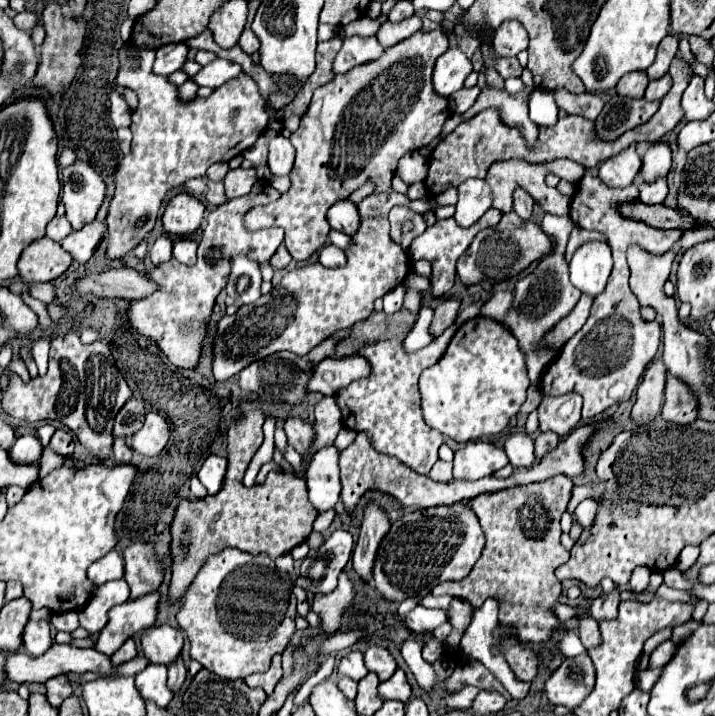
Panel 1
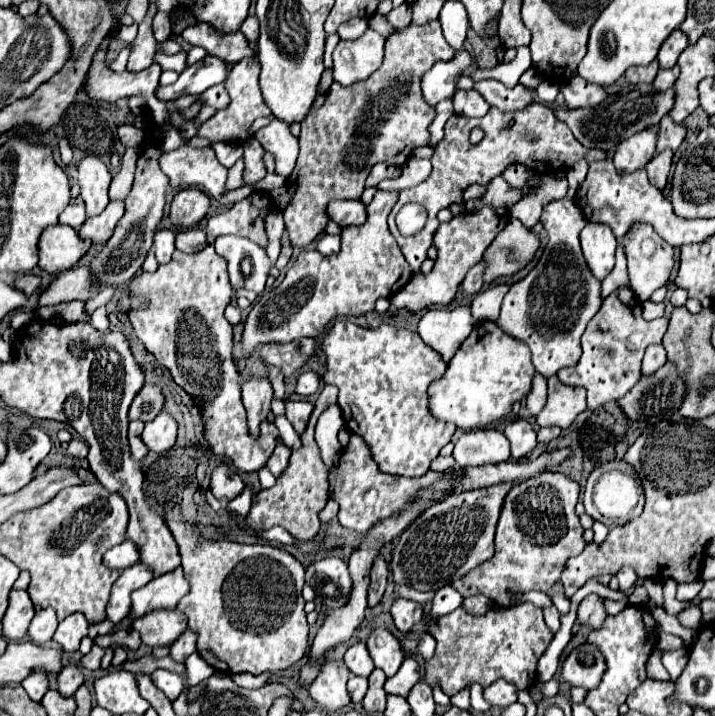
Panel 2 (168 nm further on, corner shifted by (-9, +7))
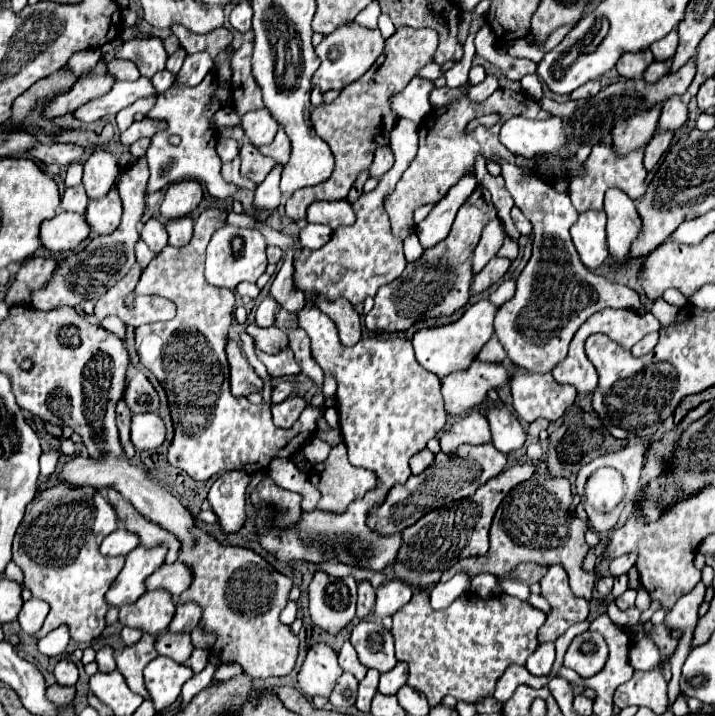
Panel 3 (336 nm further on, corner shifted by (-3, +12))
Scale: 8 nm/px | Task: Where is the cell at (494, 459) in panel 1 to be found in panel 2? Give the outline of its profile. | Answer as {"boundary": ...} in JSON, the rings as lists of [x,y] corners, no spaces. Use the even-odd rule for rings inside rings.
{"boundary":[[[495,429],[467,431],[459,437],[453,449],[453,457],[459,467],[479,467],[509,461],[509,441]]]}

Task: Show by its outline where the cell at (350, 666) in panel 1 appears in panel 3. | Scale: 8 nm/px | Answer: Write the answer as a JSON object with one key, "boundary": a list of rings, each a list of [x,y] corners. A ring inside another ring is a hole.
{"boundary":[[[345,642],[341,652],[339,652],[339,664],[345,672],[351,672],[357,680],[363,680],[365,678],[365,668],[359,664],[359,658],[357,658],[357,652],[355,648],[351,646],[351,642]]]}

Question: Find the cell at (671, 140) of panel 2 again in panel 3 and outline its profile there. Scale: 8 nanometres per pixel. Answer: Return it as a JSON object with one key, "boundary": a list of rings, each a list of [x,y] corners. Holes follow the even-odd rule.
{"boundary":[[[671,96],[665,100],[661,118],[659,118],[659,130],[677,130],[687,122],[687,102],[683,96]]]}

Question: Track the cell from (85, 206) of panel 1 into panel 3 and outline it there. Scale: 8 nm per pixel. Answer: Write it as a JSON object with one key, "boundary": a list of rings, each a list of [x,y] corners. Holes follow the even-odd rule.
{"boundary":[[[101,146],[93,148],[93,154],[83,164],[83,186],[91,200],[105,196],[119,176],[117,160]]]}

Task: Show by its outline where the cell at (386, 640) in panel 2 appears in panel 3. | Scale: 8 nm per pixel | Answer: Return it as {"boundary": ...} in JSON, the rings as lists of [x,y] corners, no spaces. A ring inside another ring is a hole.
{"boundary":[[[361,620],[353,628],[349,642],[357,650],[359,662],[365,668],[375,668],[379,672],[387,672],[395,668],[397,660],[395,660],[395,650],[393,650],[393,636],[383,626]]]}

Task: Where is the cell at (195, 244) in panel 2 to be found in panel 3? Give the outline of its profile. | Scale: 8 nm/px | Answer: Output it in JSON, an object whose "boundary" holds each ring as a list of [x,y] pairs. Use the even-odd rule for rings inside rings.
{"boundary":[[[189,216],[171,220],[171,222],[167,222],[165,228],[169,234],[169,246],[175,246],[175,248],[189,244],[189,240],[193,236],[193,220]]]}

